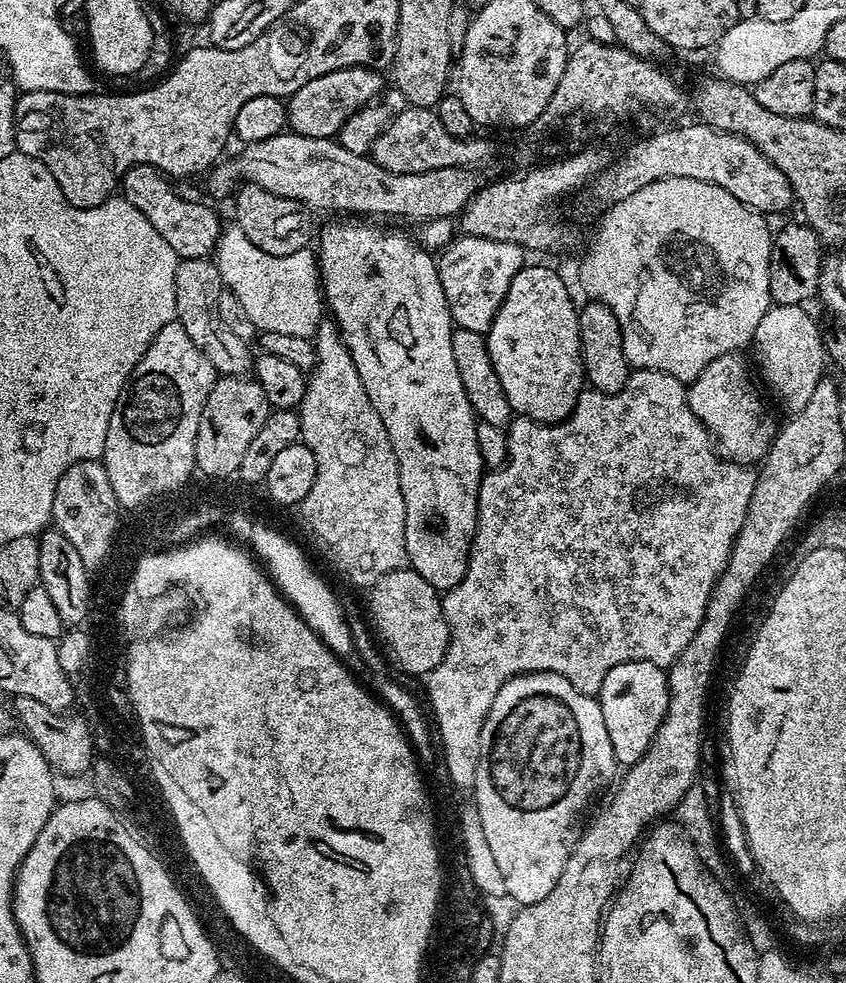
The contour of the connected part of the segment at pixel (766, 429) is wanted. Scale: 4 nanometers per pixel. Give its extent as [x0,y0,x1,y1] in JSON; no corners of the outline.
[687,352,778,466]

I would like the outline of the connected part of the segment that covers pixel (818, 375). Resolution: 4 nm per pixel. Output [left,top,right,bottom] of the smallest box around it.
[750,304,825,414]

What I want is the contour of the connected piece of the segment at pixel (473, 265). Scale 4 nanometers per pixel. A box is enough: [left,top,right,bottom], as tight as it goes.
[438,235,526,334]

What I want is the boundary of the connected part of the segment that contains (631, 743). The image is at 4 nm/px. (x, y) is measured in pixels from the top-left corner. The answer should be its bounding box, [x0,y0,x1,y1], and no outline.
[598,662,668,765]

